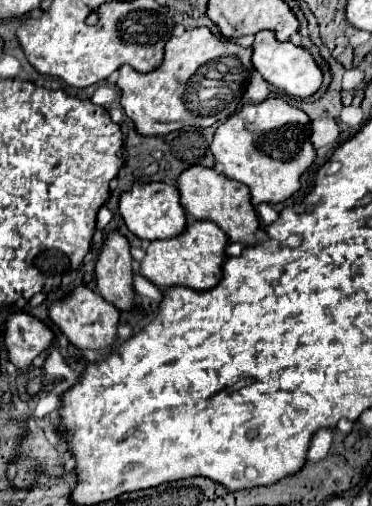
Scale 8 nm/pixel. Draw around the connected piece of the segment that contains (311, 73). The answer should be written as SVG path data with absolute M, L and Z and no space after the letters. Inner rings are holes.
M260 30L260 34L256 34L256 38L254 38L252 50L254 50L252 62L268 84L272 84L280 90L286 90L298 98L308 98L320 88L322 72L304 48L294 46L290 42L278 42L270 30Z

